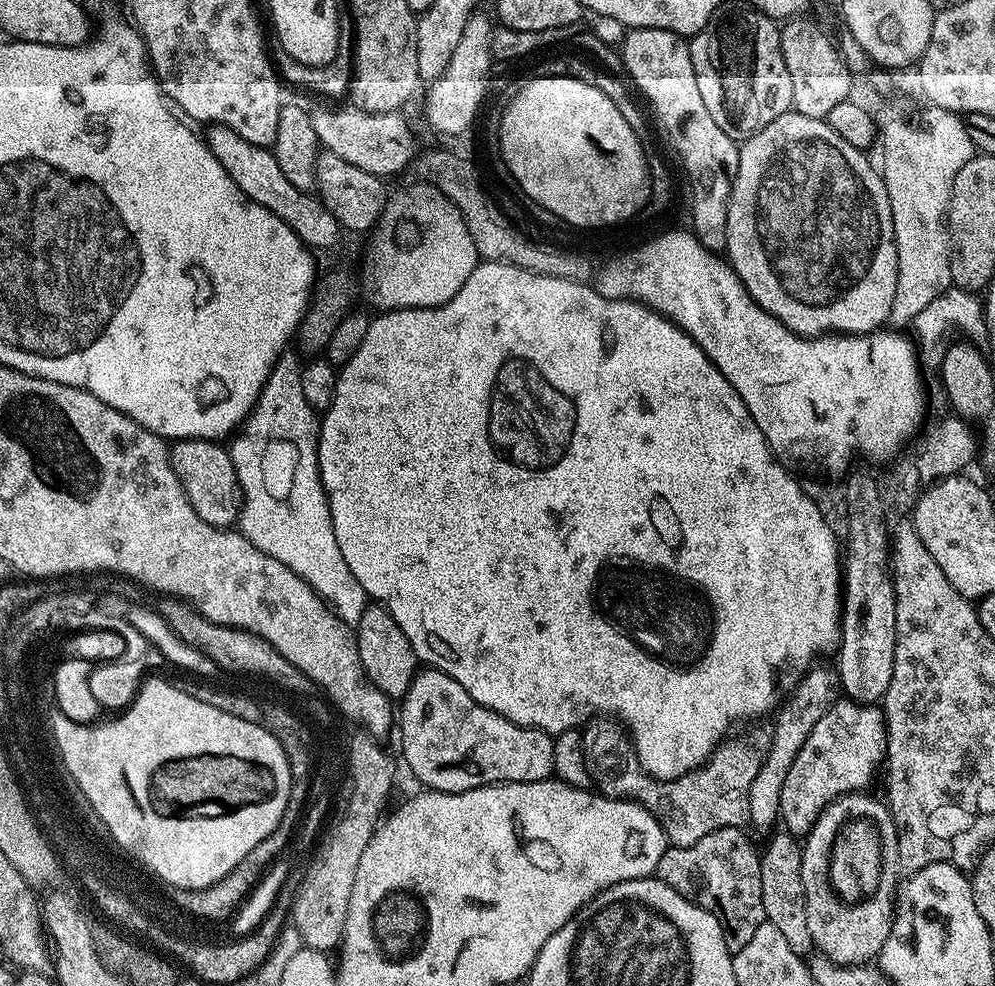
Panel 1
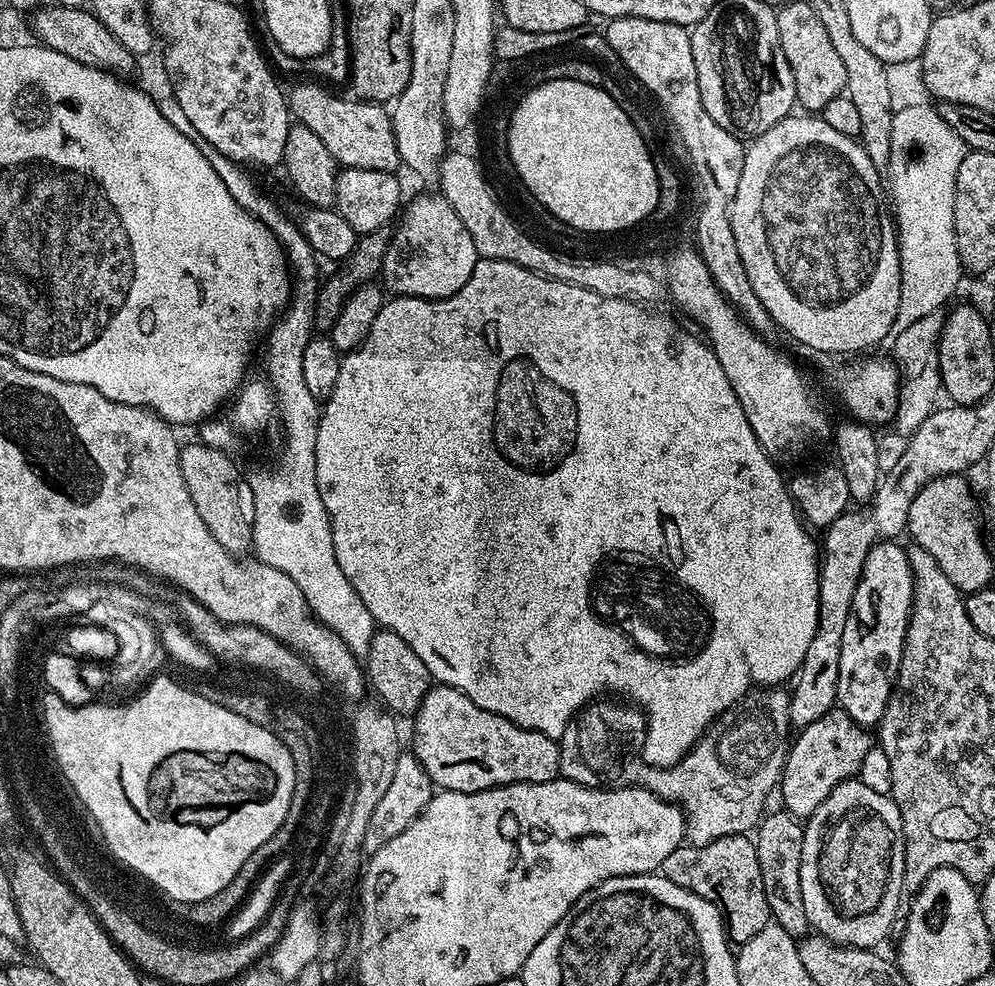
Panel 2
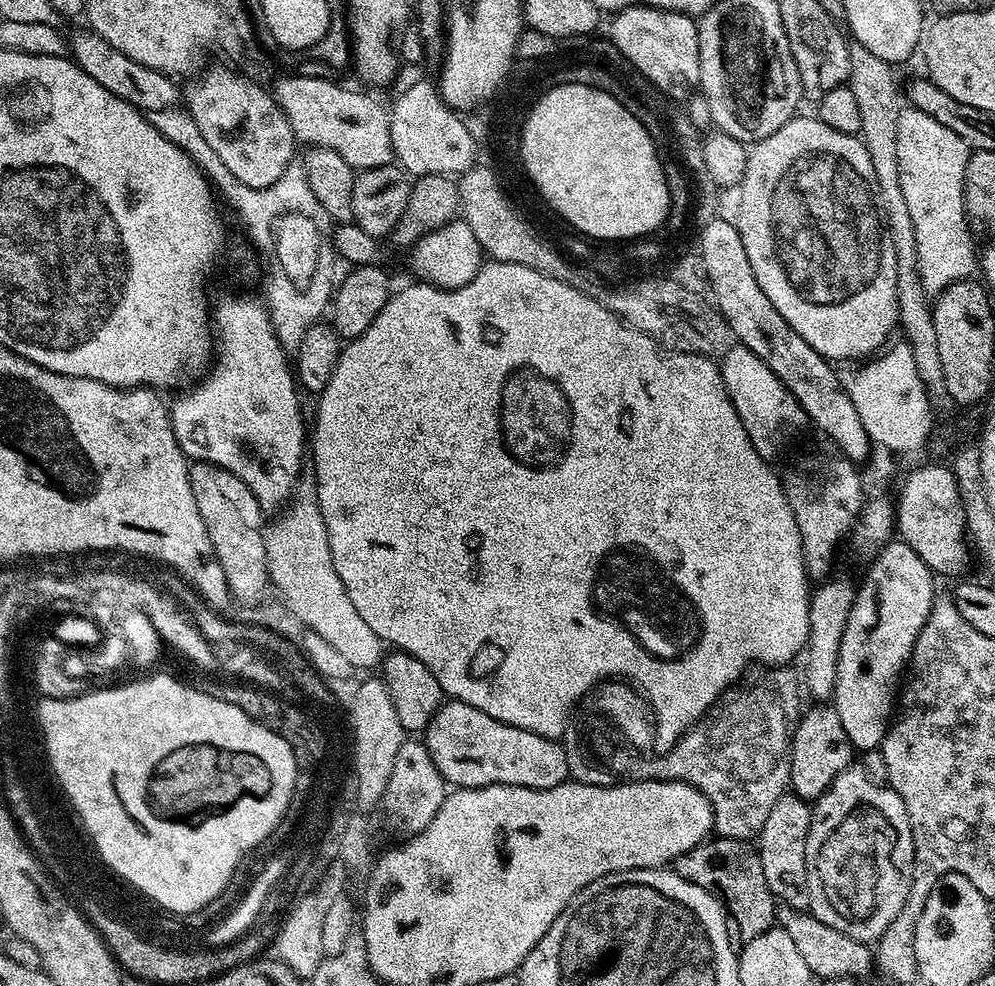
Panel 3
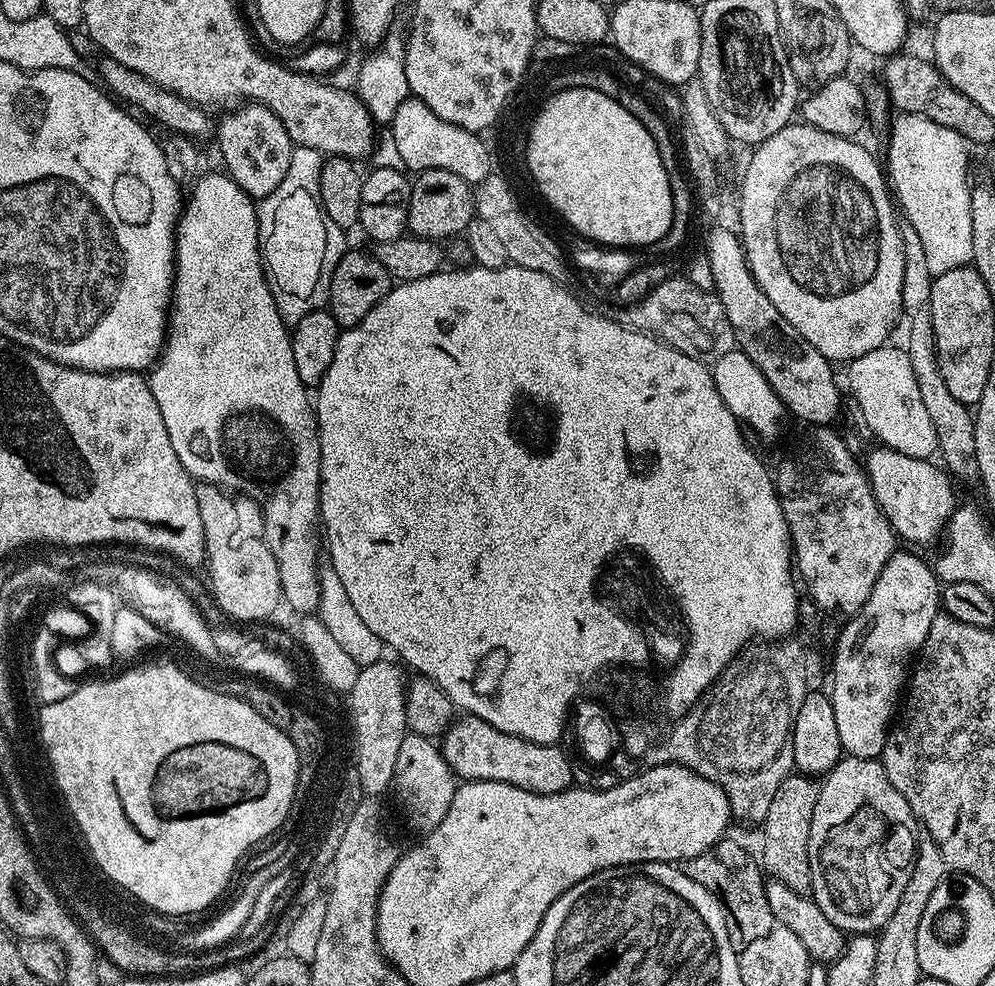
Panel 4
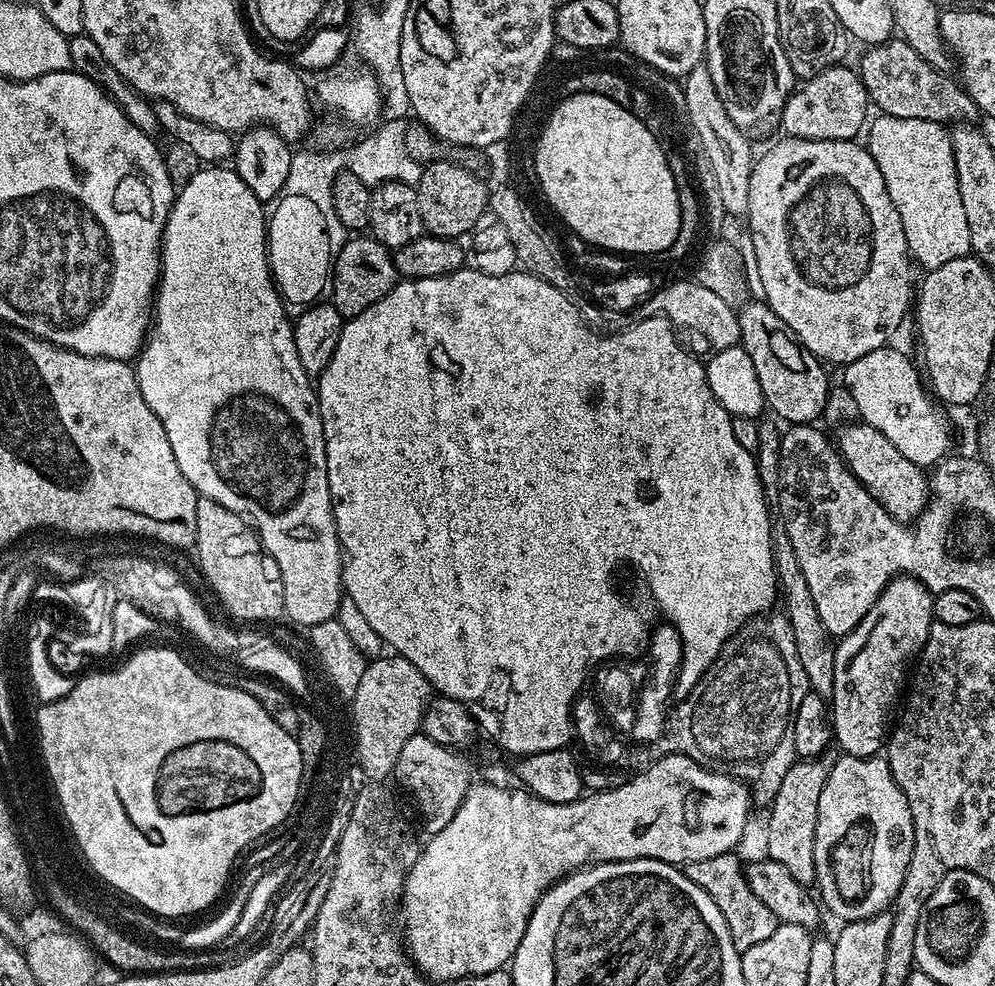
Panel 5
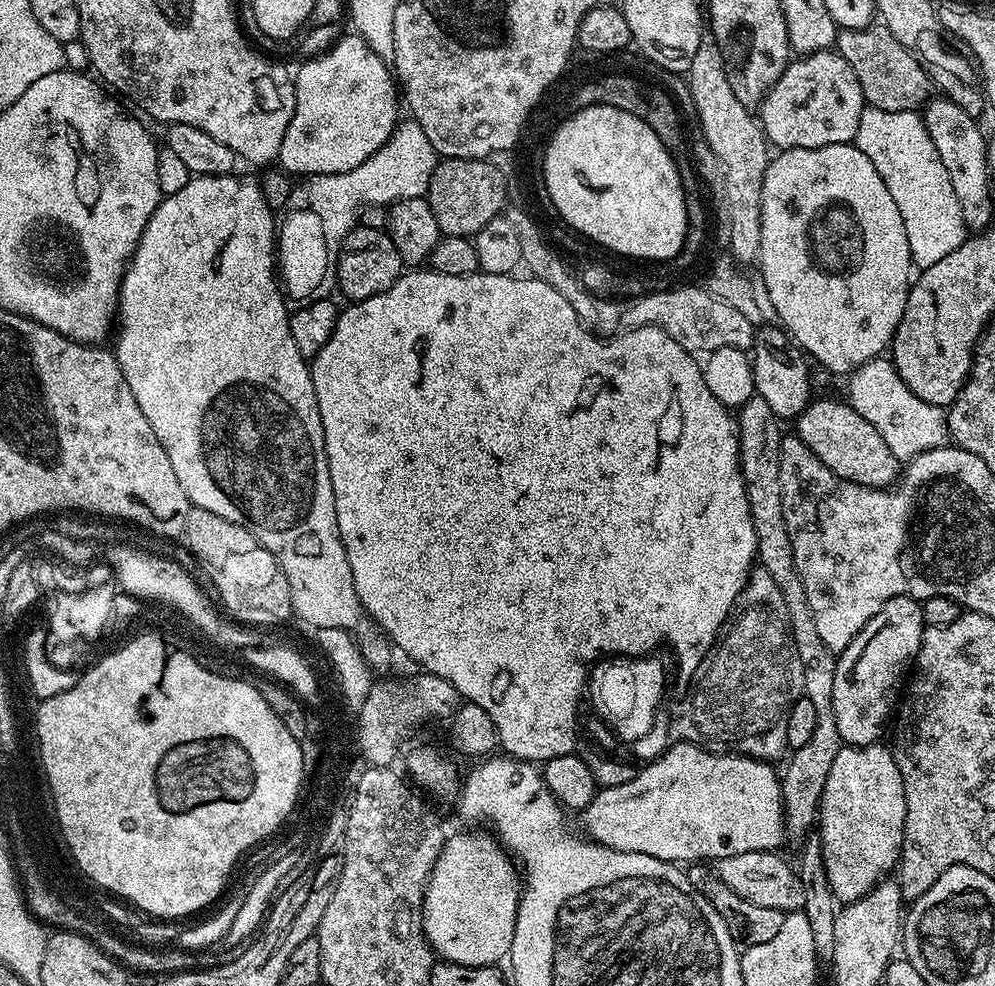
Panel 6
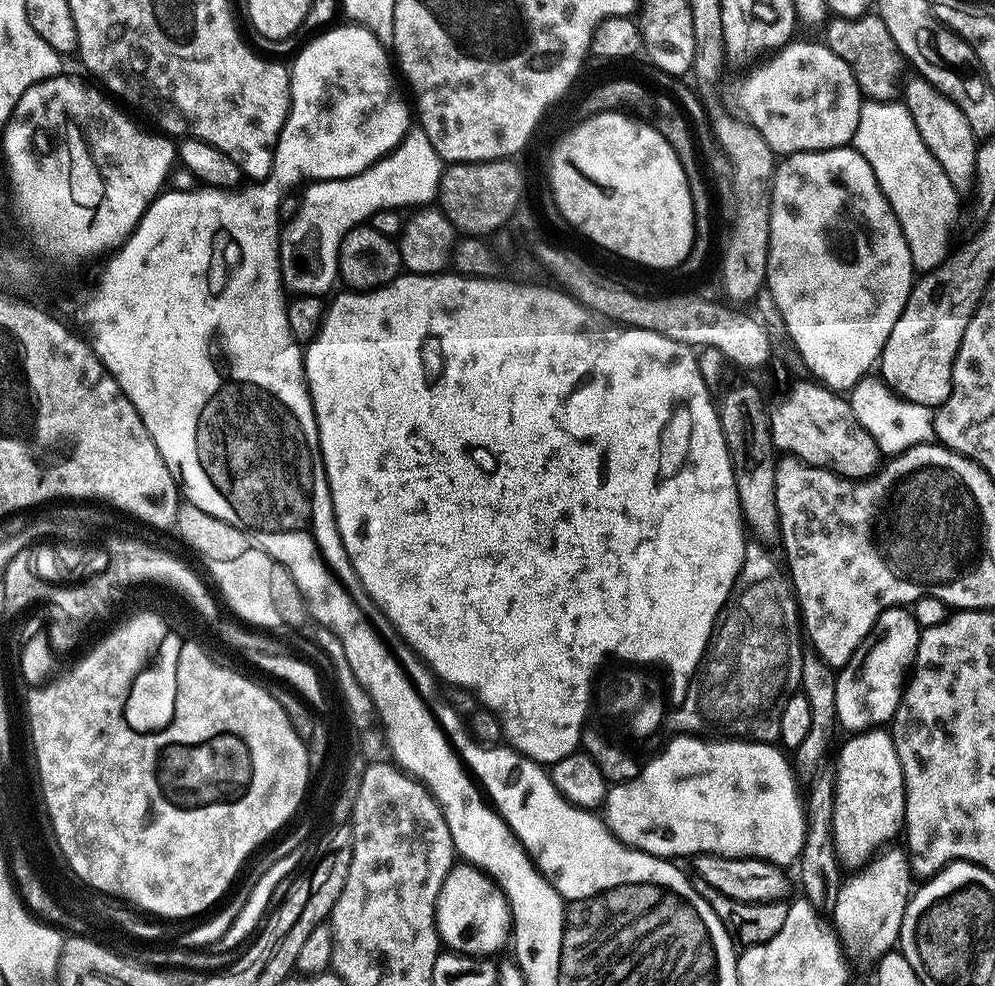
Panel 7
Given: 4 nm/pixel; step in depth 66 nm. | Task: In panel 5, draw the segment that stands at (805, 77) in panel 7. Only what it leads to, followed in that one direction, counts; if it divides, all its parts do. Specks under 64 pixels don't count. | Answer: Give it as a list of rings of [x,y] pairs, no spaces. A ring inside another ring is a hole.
[[[844,67],[827,68],[817,76],[807,77],[793,91],[788,97],[783,114],[780,115],[780,128],[785,137],[855,141],[859,137],[856,135],[865,131],[866,121],[869,119],[868,108],[870,109],[868,91],[859,75],[853,69],[851,72]]]

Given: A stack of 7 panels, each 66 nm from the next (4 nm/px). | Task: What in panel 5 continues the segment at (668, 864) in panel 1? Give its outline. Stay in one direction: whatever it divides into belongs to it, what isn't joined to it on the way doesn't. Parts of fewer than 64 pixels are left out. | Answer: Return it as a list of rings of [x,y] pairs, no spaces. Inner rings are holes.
[[[730,851],[718,854],[718,858],[702,858],[698,862],[683,865],[682,870],[688,875],[690,882],[694,882],[694,886],[706,890],[706,894],[714,898],[718,910],[722,910],[722,918],[726,918],[726,926],[730,930],[734,946],[737,952],[742,954],[750,950],[750,946],[766,942],[766,938],[774,934],[778,921],[770,909],[762,906],[762,902],[758,902],[754,890],[750,890],[745,865],[743,863],[740,865],[736,855],[735,851]]]

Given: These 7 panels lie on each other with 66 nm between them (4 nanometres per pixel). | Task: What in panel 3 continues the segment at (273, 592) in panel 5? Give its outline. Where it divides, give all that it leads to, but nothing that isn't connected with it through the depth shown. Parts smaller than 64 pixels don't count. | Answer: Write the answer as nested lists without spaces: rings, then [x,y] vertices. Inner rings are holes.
[[[189,463],[188,481],[190,490],[194,490],[198,514],[202,514],[202,522],[206,522],[206,534],[210,534],[214,554],[226,574],[229,593],[235,599],[237,596],[244,604],[252,604],[255,600],[262,599],[264,591],[270,588],[270,581],[264,545],[266,516],[258,498],[250,490],[250,486],[242,482],[242,478],[213,464]]]

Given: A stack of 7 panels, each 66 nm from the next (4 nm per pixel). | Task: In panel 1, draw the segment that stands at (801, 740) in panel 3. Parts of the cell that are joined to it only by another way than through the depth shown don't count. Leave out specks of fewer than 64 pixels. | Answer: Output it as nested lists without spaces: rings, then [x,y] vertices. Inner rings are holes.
[[[847,698],[837,699],[836,704],[810,730],[810,738],[802,742],[786,782],[782,782],[780,820],[783,827],[797,838],[807,836],[814,822],[827,804],[833,804],[848,792],[863,792],[876,776],[876,767],[883,765],[888,750],[888,735],[884,713],[870,704],[857,704]]]

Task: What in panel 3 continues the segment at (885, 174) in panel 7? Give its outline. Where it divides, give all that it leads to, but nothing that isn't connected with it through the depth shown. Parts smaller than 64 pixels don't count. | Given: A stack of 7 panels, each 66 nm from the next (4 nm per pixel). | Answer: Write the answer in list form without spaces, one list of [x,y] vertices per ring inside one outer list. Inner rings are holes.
[[[908,106],[898,118],[898,174],[902,195],[906,197],[906,207],[914,224],[914,242],[918,250],[918,274],[925,292],[935,298],[954,282],[967,280],[977,271],[978,248],[972,245],[973,229],[968,215],[964,212],[964,179],[970,149],[954,130],[946,130],[942,122],[934,122],[930,114]]]

